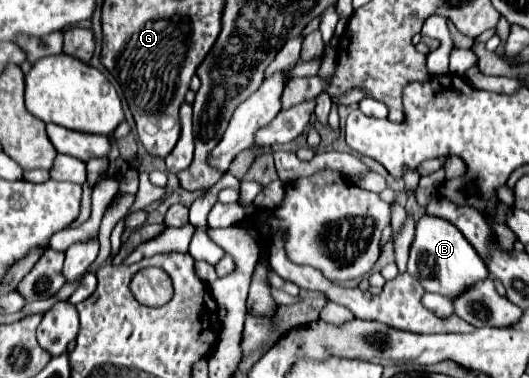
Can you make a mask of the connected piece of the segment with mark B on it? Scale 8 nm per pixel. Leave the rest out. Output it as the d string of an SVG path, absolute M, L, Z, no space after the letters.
M427 213L417 221L415 227L415 239L409 249L409 275L415 277L425 291L441 293L449 299L455 299L457 293L489 277L485 263L477 253L473 253L473 247L467 243L461 231L447 219L439 219Z

